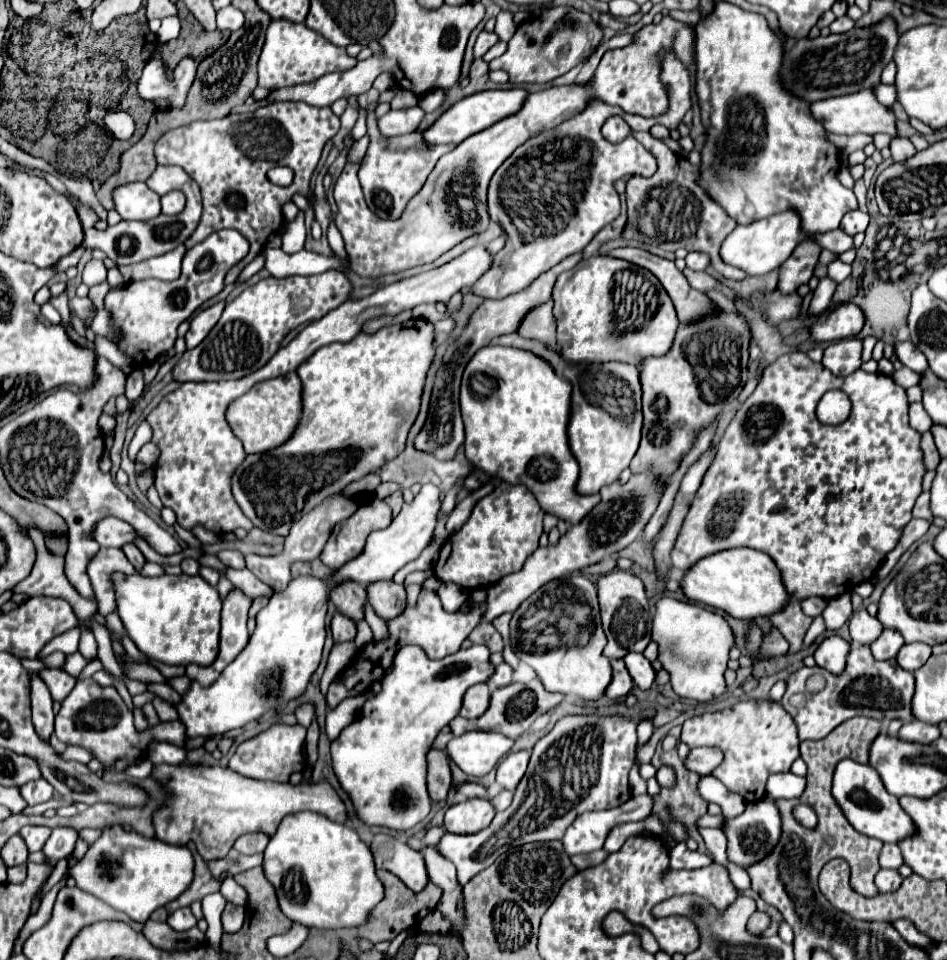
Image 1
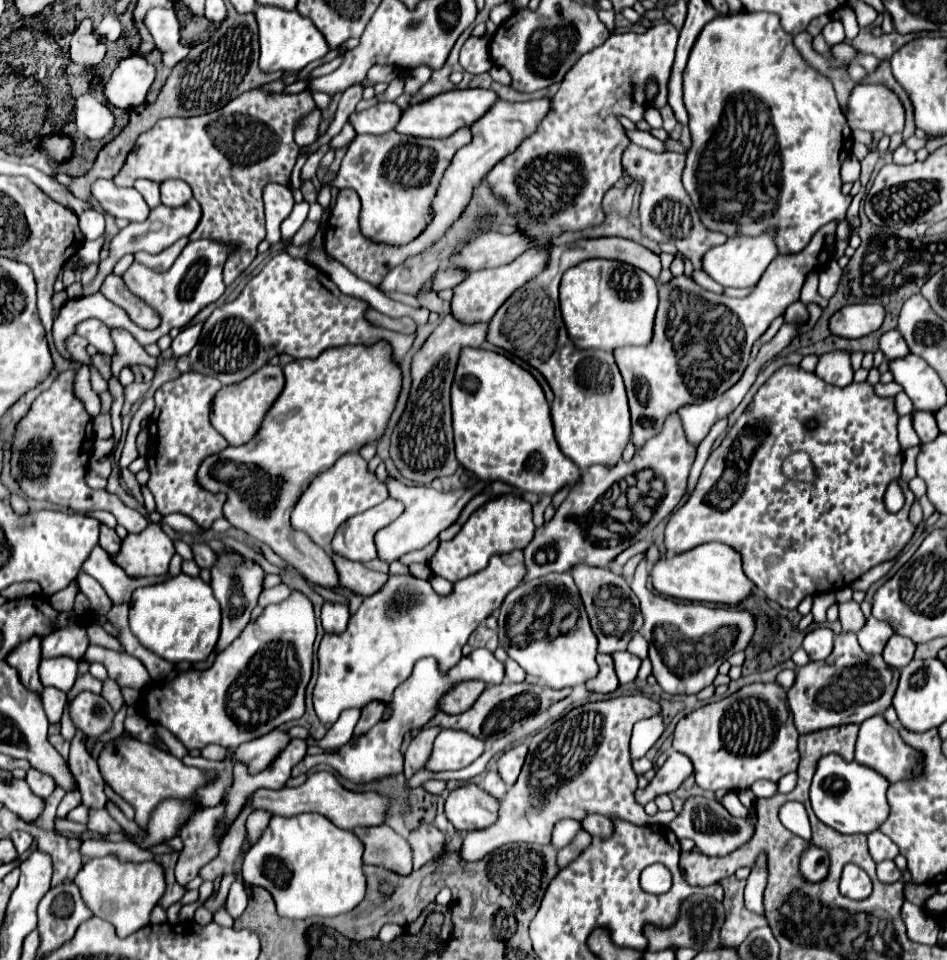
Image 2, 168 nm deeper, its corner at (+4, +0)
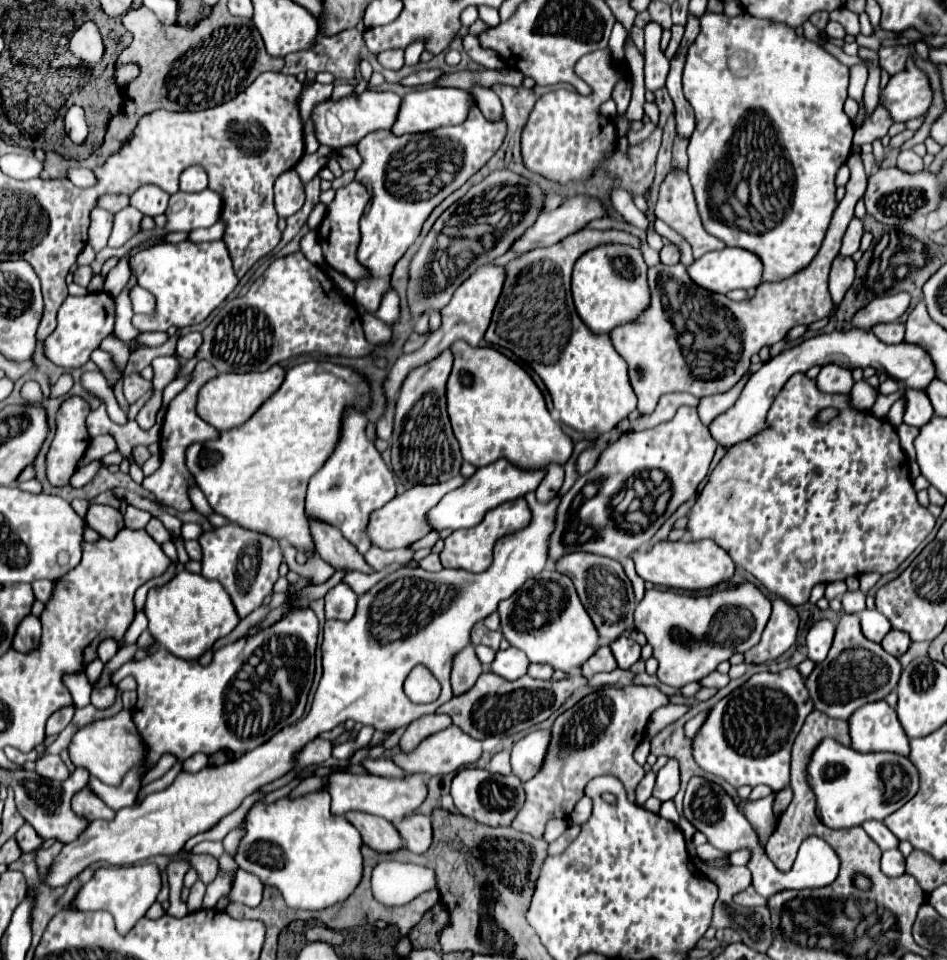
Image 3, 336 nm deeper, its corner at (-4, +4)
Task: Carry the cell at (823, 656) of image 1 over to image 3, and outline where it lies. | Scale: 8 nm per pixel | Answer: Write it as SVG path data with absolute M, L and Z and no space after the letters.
M821 620L813 624L807 632L807 654L813 662L823 662L835 636L835 626L829 620Z

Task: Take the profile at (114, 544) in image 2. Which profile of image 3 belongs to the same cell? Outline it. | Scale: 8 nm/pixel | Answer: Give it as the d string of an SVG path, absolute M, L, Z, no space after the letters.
M93 504L87 510L87 526L91 526L103 538L113 538L123 528L123 514L111 506Z

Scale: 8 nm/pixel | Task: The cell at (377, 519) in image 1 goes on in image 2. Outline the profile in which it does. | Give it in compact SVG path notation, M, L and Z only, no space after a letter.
M387 498L379 506L349 518L335 532L335 538L331 542L331 552L353 562L369 562L377 558L377 550L373 544L375 532L391 524L401 512L403 504L393 498Z

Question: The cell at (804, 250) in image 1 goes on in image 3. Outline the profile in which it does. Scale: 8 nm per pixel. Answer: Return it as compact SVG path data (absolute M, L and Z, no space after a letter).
M857 152L849 156L847 166L851 168L851 178L845 184L845 198L839 202L823 246L813 262L789 280L757 286L755 296L747 302L733 302L723 294L699 288L691 282L683 264L657 264L649 268L649 308L641 312L635 324L623 324L609 334L615 350L629 364L629 378L639 400L639 414L651 414L659 398L669 392L689 392L703 398L731 390L747 372L749 358L763 346L783 340L793 326L807 326L835 314L837 306L827 288L829 268L839 254L841 238L853 218L853 208L867 188L867 174Z

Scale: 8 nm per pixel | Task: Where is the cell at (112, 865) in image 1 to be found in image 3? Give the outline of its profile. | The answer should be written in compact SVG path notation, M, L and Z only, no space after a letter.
M133 864L133 866L111 866L111 868L99 868L95 876L77 892L73 898L75 910L107 910L115 916L117 932L127 934L139 918L145 916L149 906L155 902L157 894L161 890L161 874L155 864Z

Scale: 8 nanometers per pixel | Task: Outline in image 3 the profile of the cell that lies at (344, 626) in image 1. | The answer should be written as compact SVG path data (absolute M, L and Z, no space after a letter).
M337 584L325 594L325 612L327 620L351 620L355 614L355 604L357 604L357 594L345 584Z

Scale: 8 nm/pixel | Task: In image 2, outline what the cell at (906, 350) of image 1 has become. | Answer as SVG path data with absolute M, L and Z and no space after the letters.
M889 330L881 336L879 340L879 348L883 350L883 354L889 358L889 360L899 360L901 356L907 356L909 354L909 348L903 340L903 336L897 332L897 330Z

